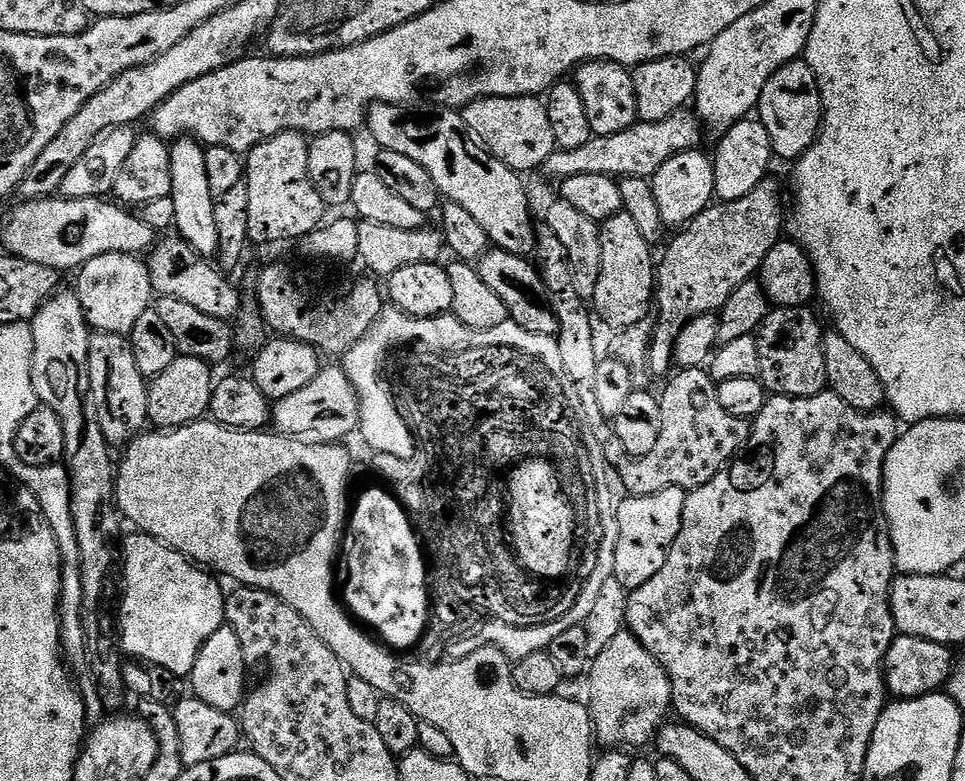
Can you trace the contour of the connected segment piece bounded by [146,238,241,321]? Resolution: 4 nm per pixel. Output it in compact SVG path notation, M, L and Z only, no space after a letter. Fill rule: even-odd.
M168 238L157 239L152 245L152 251L146 256L153 293L157 297L178 298L178 302L186 302L186 306L194 306L194 310L202 314L213 316L218 320L231 321L240 306L241 293L238 289L236 290L230 281L224 280L223 274L212 265L212 262L198 255L185 240L164 239Z

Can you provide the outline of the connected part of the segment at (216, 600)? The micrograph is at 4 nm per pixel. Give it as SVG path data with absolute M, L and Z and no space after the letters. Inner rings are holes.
M135 535L128 536L124 540L124 593L120 596L120 648L133 661L164 668L168 671L169 677L187 677L210 634L225 627L225 589L220 589L221 581L215 575L209 574L201 565L189 560L181 552L175 552L152 536Z

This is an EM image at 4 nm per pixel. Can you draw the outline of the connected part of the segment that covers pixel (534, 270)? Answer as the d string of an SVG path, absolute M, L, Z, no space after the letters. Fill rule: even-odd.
M494 248L480 257L476 269L482 282L485 282L486 286L494 291L498 302L502 302L502 306L508 312L508 319L514 321L518 326L522 326L522 330L530 330L530 334L557 335L556 315L548 301L539 269L529 259Z

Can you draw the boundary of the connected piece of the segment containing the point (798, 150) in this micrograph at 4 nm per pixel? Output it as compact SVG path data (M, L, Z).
M791 60L768 79L766 86L762 86L758 119L770 138L773 157L780 159L781 156L784 160L795 162L802 154L806 154L806 150L810 150L820 135L822 105L816 76L810 70L807 60Z

